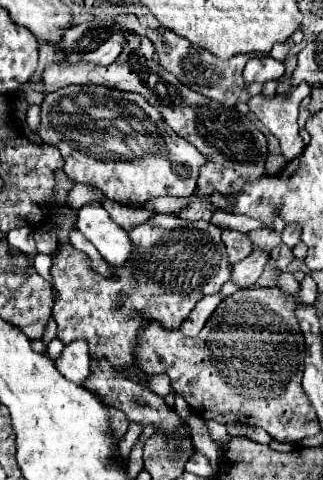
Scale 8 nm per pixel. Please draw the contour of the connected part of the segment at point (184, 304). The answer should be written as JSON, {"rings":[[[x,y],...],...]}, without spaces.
{"rings":[[[164,213],[148,219],[144,225],[136,225],[128,231],[130,243],[132,243],[132,257],[122,267],[110,267],[112,277],[104,277],[92,269],[92,261],[86,253],[78,251],[72,243],[58,245],[52,253],[52,283],[58,291],[58,297],[54,301],[52,317],[58,325],[58,339],[64,345],[70,345],[76,339],[86,339],[90,359],[108,359],[110,365],[122,373],[128,379],[138,381],[138,385],[152,389],[156,395],[166,397],[172,387],[168,381],[168,375],[148,375],[140,369],[136,361],[136,337],[148,325],[150,321],[160,323],[166,331],[180,329],[180,323],[188,317],[192,307],[204,297],[218,293],[220,287],[228,281],[230,263],[226,245],[222,241],[222,229],[208,223],[208,221],[184,221],[182,217],[176,217],[174,213]]]}

